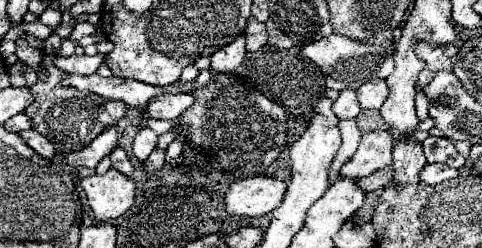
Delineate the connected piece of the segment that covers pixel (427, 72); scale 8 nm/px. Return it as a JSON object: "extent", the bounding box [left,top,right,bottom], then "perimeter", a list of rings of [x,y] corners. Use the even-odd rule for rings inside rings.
{"extent":[416,42,452,90],"perimeter":[[[418,42],[416,44],[416,54],[420,60],[424,60],[424,70],[418,76],[418,90],[422,90],[432,78],[436,70],[452,70],[450,58],[444,54],[446,46],[428,46],[428,42]]]}

